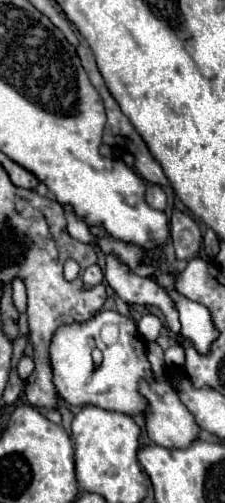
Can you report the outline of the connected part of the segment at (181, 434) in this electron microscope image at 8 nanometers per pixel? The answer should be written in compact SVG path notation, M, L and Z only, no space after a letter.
M143 381L141 383L141 393L149 401L149 409L147 409L145 417L147 417L147 433L149 433L153 443L157 443L161 447L167 447L167 449L185 449L193 441L199 439L201 427L197 425L197 421L189 413L189 409L185 409L185 405L181 403L175 387L171 387L169 381L153 381L153 383Z

